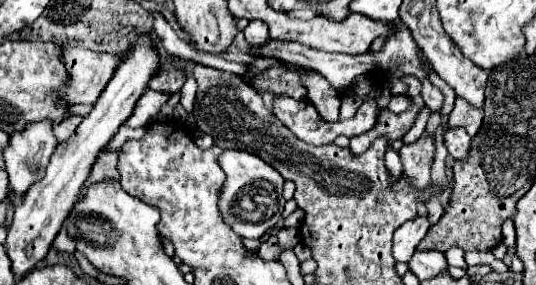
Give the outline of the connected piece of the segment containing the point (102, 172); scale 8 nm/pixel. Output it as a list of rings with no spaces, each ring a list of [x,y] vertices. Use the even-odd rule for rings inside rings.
[[[106,148],[98,156],[98,162],[94,164],[94,170],[92,170],[90,178],[86,180],[86,184],[82,186],[82,190],[86,190],[86,186],[90,186],[90,182],[100,182],[102,178],[118,178],[116,160],[118,160],[118,152],[108,152],[108,148]]]

